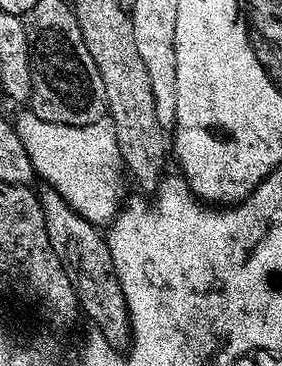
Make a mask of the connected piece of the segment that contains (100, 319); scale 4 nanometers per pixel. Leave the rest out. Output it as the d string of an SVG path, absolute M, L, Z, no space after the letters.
M48 186L42 189L39 199L47 226L47 238L51 242L51 250L55 250L55 258L59 258L59 266L63 266L67 278L71 280L78 309L93 323L92 327L107 338L112 348L128 349L131 343L129 312L117 282L108 239L98 225L87 222L87 218L80 216L55 189Z

